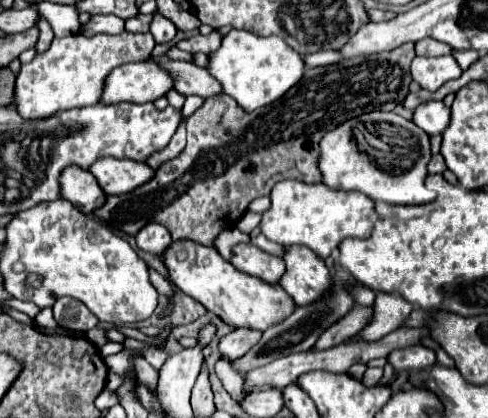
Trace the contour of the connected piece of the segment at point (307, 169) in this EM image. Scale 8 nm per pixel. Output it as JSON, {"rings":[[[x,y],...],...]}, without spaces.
{"rings":[[[407,42],[407,44],[403,44],[403,46],[395,48],[395,50],[389,50],[389,52],[377,52],[377,54],[373,54],[373,56],[357,56],[357,58],[353,58],[353,60],[343,60],[343,62],[333,64],[333,66],[309,68],[309,70],[305,70],[301,82],[295,84],[281,100],[273,102],[271,106],[259,108],[259,110],[255,110],[255,112],[243,112],[243,110],[237,106],[237,102],[235,102],[231,96],[227,96],[227,94],[221,94],[219,98],[205,100],[203,106],[197,108],[197,110],[187,118],[187,146],[185,146],[185,150],[183,150],[177,158],[173,158],[173,160],[169,160],[169,162],[163,162],[163,164],[155,170],[155,176],[153,176],[149,182],[145,182],[143,186],[135,188],[133,192],[121,194],[121,196],[107,196],[107,198],[105,198],[105,204],[103,204],[101,208],[97,208],[97,210],[93,212],[93,216],[105,220],[109,226],[115,226],[115,228],[119,228],[119,230],[123,230],[125,234],[131,234],[131,236],[135,236],[147,222],[159,222],[159,224],[163,224],[163,226],[169,230],[172,240],[191,238],[191,240],[197,240],[199,244],[213,246],[215,236],[217,236],[219,232],[223,232],[225,228],[235,226],[237,220],[245,214],[247,204],[249,204],[251,200],[259,198],[259,196],[269,196],[271,188],[273,188],[277,182],[287,180],[287,178],[295,178],[295,180],[301,180],[301,182],[321,182],[321,172],[319,172],[319,140],[321,140],[321,136],[325,134],[325,130],[331,130],[331,128],[343,124],[345,120],[355,118],[355,116],[361,116],[361,114],[365,114],[365,112],[373,112],[373,110],[383,110],[383,112],[389,110],[389,112],[391,112],[395,106],[403,104],[405,96],[409,94],[409,84],[411,84],[411,80],[413,80],[413,78],[409,78],[409,74],[411,74],[411,72],[409,72],[409,66],[411,66],[411,60],[413,60],[413,58],[415,58],[415,44]]]}

